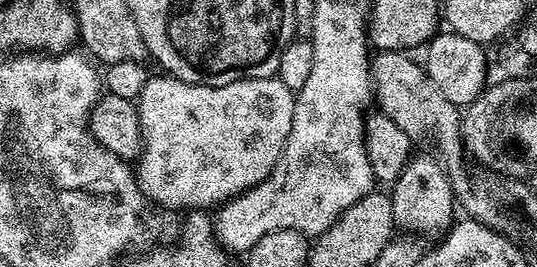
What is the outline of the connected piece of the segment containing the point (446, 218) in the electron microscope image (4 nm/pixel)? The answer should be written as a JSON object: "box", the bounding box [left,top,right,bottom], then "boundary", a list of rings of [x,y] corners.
{"box":[389,153,457,236],"boundary":[[[416,153],[407,164],[406,169],[399,176],[398,179],[390,187],[389,195],[392,202],[392,210],[395,216],[396,227],[402,228],[404,231],[410,232],[415,236],[423,236],[419,234],[439,234],[451,229],[453,223],[456,221],[455,206],[457,210],[457,199],[455,192],[451,188],[451,181],[447,179],[447,168],[442,161],[434,153],[419,154]]]}

